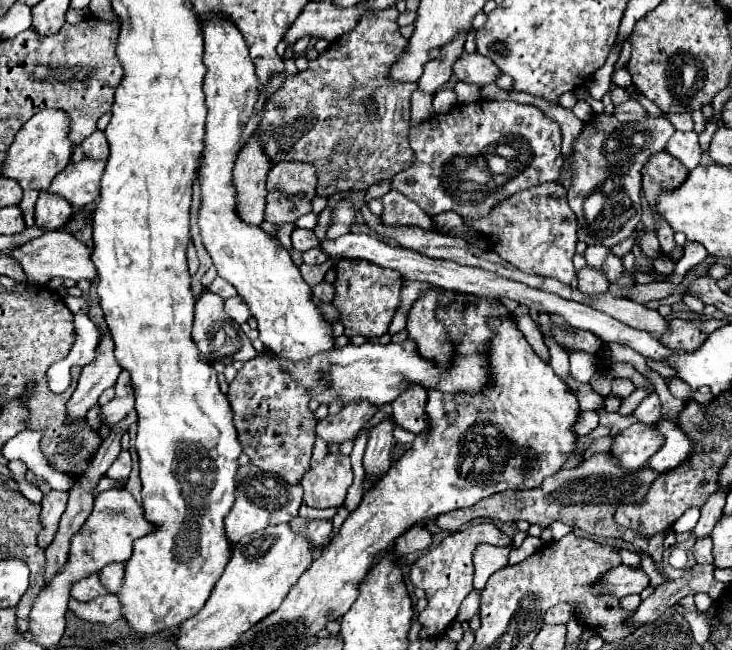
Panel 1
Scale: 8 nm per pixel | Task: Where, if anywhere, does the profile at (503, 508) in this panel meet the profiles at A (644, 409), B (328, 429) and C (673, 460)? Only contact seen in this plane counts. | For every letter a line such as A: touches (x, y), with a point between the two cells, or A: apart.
A: apart
B: apart
C: touches (652, 469)

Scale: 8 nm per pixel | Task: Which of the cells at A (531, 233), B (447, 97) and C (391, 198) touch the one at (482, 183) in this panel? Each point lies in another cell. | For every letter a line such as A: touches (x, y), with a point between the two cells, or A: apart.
A: touches (509, 196)
B: touches (446, 111)
C: touches (413, 200)

